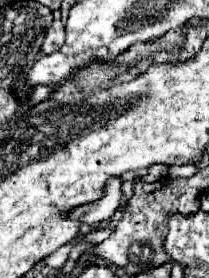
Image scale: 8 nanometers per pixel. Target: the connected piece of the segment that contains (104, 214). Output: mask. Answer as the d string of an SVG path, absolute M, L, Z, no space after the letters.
M114 178L106 186L106 192L100 200L82 204L80 208L72 208L68 212L68 218L80 220L84 224L98 224L98 222L110 220L110 216L116 212L118 204L120 204L120 196L122 196L122 182L120 182L120 178Z

